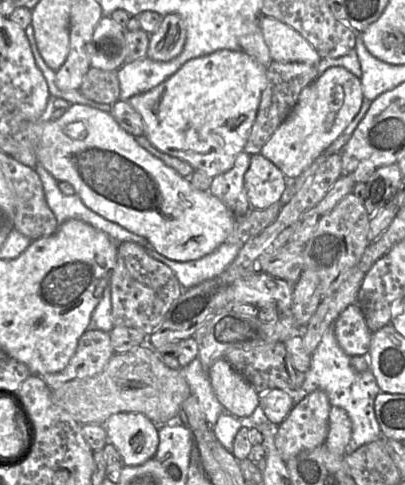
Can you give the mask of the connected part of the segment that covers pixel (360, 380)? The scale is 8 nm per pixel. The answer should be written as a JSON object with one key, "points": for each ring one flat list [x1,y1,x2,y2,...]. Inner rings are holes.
{"points":[[332,325,326,331,312,355,311,365,305,373,305,380,302,386,290,393,294,404,298,404,313,391,322,390,327,394,331,406,340,407,347,412,352,423,352,436,346,449,346,455,353,453,363,445,383,437,374,408,375,399,381,392,376,378,370,369,364,372,354,370,350,360,351,357,340,347]]}

